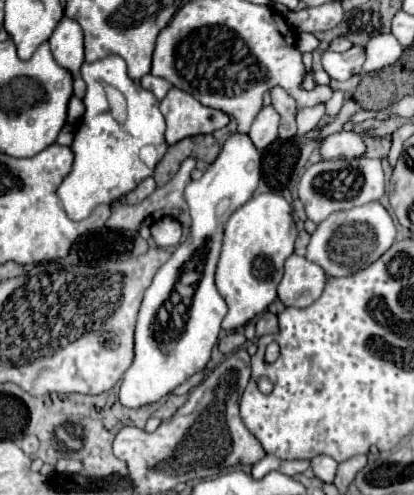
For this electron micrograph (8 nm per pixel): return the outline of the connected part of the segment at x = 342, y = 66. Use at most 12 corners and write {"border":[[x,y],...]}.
{"border":[[364,46],[346,52],[326,50],[324,70],[334,80],[362,72]]}

